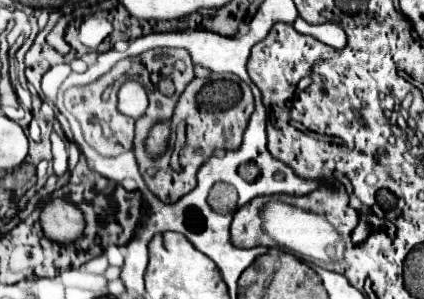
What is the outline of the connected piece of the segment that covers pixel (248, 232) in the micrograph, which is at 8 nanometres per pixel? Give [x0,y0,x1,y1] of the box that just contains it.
[230,198,274,248]

